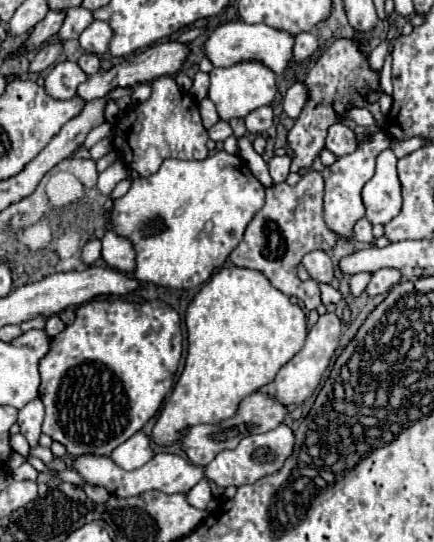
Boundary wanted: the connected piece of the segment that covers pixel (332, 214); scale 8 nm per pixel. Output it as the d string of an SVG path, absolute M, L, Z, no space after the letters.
M356 127L354 133L356 133L358 149L350 155L344 155L344 157L336 159L334 165L324 167L320 171L322 177L324 177L324 221L326 221L330 231L334 231L340 239L346 239L346 241L350 241L354 237L354 225L366 213L364 203L362 203L362 195L360 195L362 187L374 175L374 161L376 161L378 153L384 151L390 145L390 137L384 131L378 131L370 137L366 137L364 129Z

